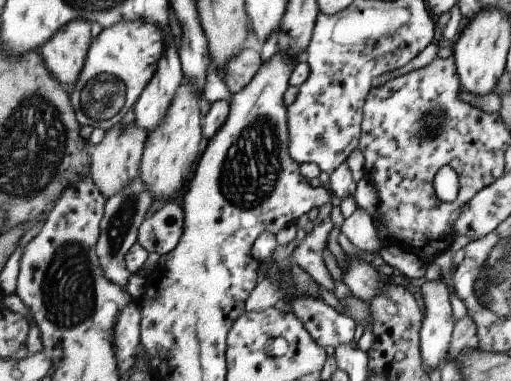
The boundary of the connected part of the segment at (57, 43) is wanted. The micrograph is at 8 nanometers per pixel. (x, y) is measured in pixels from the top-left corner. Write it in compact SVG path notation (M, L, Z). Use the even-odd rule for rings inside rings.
M75 18L62 25L58 32L39 47L44 66L61 85L74 83L81 71L92 40L89 28L87 20Z

